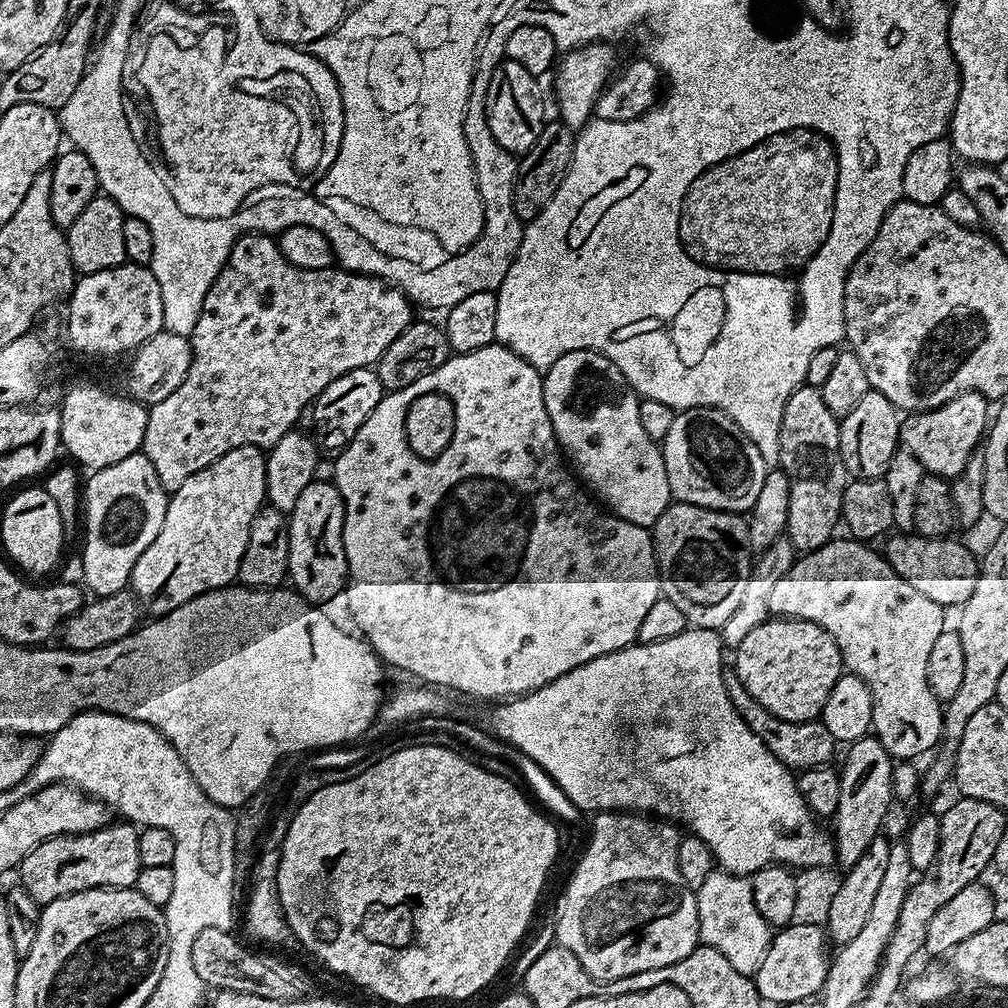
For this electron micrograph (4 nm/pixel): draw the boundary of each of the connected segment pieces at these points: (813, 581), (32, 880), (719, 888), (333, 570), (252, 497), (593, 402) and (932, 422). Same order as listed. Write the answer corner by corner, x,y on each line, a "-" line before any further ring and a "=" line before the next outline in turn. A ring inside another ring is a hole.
833,538
828,543
823,544
821,548
814,549
813,552
805,552
795,561
792,568
784,577
778,578
774,583
774,590
771,591
769,610
773,617
788,617
797,620
809,620
815,624
821,624
827,632
832,635
834,642
840,647
840,657
844,659
845,669
853,676
861,676
864,681
870,686
872,691
872,727
877,740
882,742
882,746
887,750
892,757
900,762
912,762
923,752
928,752
935,746
939,740
942,740
944,733
944,708
941,701
936,699
932,688
928,685
928,663
930,662
930,650
934,650
934,642
938,642
938,634
942,634
946,630
944,624
945,609
930,598
926,598
926,594
921,594
920,591
914,590
914,586
910,586
910,582
906,582
897,574
887,560
879,551
871,552
869,545
864,542
857,542
855,539
847,538
848,540
839,540
=
109,822
93,832
80,836
55,836
42,842
22,861
18,869
19,887
39,906
63,896
91,888
135,888
140,873
137,825
131,822
=
714,870
706,882
695,889
694,895
701,941
707,947
718,950
718,954
723,954
730,961
730,966
734,966
734,970
751,977
762,962
770,941
768,923
754,906
751,879
740,874
=
312,481
302,494
299,495
294,508
288,516
288,576
291,587
309,605
321,606
334,594
345,591
348,582
348,559
344,549
344,499
340,497
340,491
335,483
326,481
=
254,446
227,452
210,466
198,470
177,492
171,493
158,538
134,562
130,591
149,617
167,616
203,592
227,588
236,580
250,522
265,503
267,466
265,453
=
578,350
562,354
562,358
558,358
558,362
554,362
554,366
550,366
543,373
543,377
546,414
567,459
574,468
576,463
575,471
582,480
584,475
583,483
593,493
596,491
620,519
629,520
639,528
651,529
658,522
660,515
668,509
673,494
664,467
656,465
655,468
651,458
644,453
644,447
649,447
650,441
646,430
642,430
642,418
638,418
641,397
620,373
618,366
610,363
600,352
=
945,407
939,410
925,412
923,414
912,414
901,423
900,438
903,447
918,458
918,462
923,466
925,473
933,476
945,478
955,478
961,476
968,460
977,451
976,443
980,440
980,435
985,435
989,427
990,420
984,414
969,414
966,418
955,422
949,415
-
956,428
956,438
949,438

